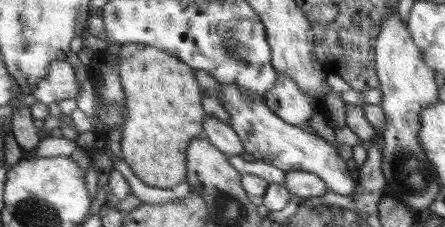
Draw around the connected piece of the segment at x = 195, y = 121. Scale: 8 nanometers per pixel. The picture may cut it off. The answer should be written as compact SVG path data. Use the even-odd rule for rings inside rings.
M125 43L112 48L117 63L120 66L121 84L124 85L127 119L124 123L121 137L121 151L123 159L145 185L171 189L186 181L187 177L187 147L191 139L198 139L204 135L203 120L205 109L201 105L201 87L195 79L194 70L175 55L161 51L150 45Z

